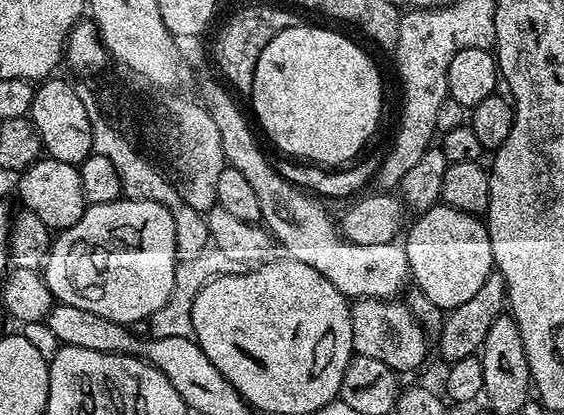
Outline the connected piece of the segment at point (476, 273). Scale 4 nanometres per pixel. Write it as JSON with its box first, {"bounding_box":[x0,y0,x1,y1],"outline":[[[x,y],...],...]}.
{"bounding_box":[405,203,495,311],"outline":[[[442,203],[414,219],[411,230],[410,225],[406,230],[405,240],[413,285],[442,311],[469,303],[469,299],[481,291],[481,283],[489,279],[495,263],[486,224],[476,214],[462,213]]]}

